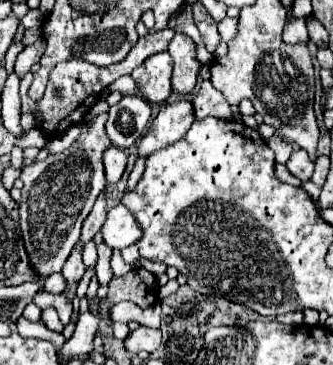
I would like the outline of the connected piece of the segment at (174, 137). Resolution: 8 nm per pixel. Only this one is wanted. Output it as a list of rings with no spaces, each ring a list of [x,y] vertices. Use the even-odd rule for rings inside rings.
[[[178,100],[174,104],[166,104],[162,106],[162,110],[154,120],[156,128],[148,130],[148,134],[140,140],[142,156],[150,156],[152,152],[178,142],[196,120],[194,106],[190,100]]]

